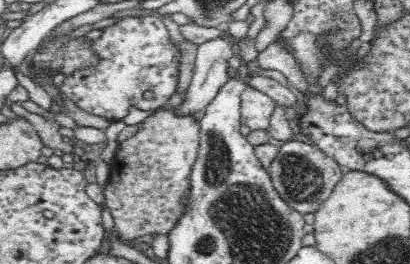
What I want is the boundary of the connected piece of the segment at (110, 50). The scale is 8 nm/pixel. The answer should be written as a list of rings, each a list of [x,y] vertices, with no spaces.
[[[130,16],[108,26],[100,38],[94,40],[100,63],[80,69],[64,78],[60,91],[78,108],[102,115],[110,121],[122,120],[130,107],[142,111],[163,106],[178,88],[180,52],[170,39],[168,29],[158,16]]]

